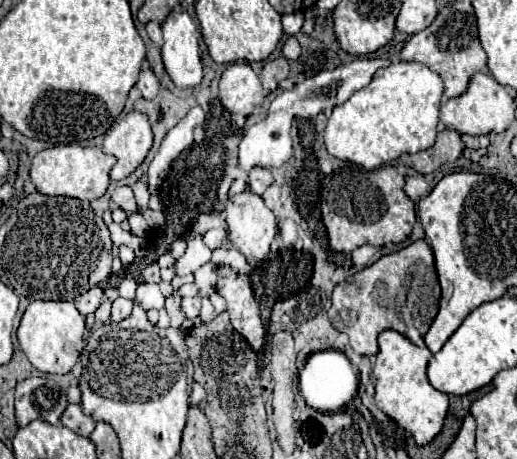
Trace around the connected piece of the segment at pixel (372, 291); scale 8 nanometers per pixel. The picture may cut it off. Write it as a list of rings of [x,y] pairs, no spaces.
[[[417,240],[399,252],[381,256],[375,264],[353,274],[345,282],[347,292],[333,292],[329,318],[339,332],[349,336],[351,348],[357,354],[373,356],[377,352],[377,336],[389,328],[397,330],[415,345],[425,346],[424,336],[439,312],[441,298],[433,252],[425,240]]]

